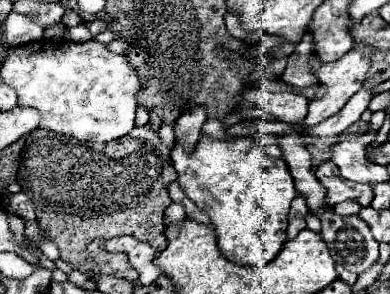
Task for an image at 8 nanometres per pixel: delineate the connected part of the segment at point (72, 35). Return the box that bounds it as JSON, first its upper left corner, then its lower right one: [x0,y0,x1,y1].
[65,23,93,43]

